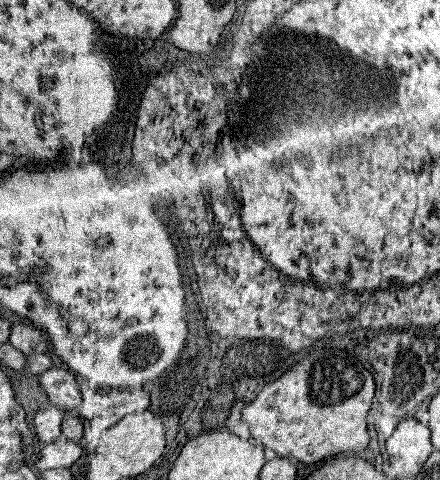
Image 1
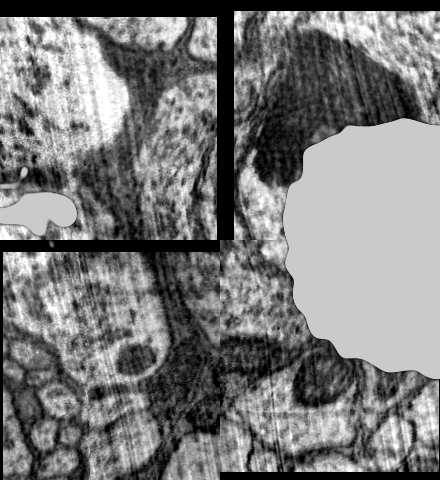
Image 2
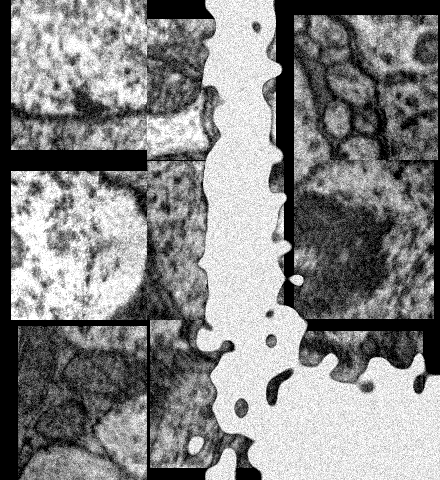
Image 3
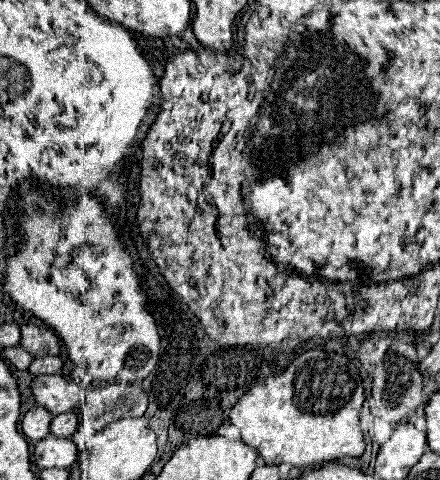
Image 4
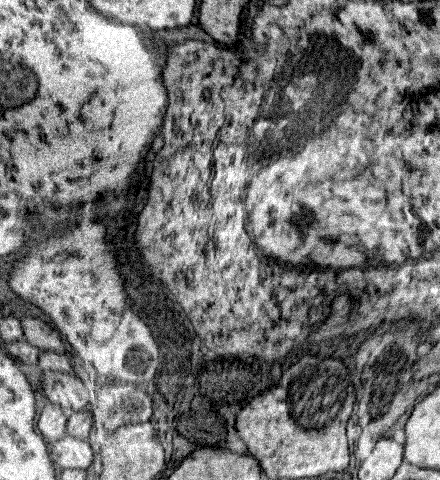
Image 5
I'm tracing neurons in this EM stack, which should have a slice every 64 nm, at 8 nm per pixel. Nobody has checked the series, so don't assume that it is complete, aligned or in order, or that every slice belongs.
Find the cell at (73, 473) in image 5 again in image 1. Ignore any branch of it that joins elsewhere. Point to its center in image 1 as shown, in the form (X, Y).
(60, 479)

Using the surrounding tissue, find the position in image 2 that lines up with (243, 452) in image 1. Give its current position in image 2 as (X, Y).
(233, 435)

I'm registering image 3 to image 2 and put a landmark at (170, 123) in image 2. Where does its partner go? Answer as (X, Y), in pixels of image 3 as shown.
(176, 426)

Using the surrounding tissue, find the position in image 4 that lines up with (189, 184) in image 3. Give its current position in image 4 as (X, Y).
(188, 188)

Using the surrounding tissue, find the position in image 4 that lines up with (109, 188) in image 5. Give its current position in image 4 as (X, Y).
(100, 183)

